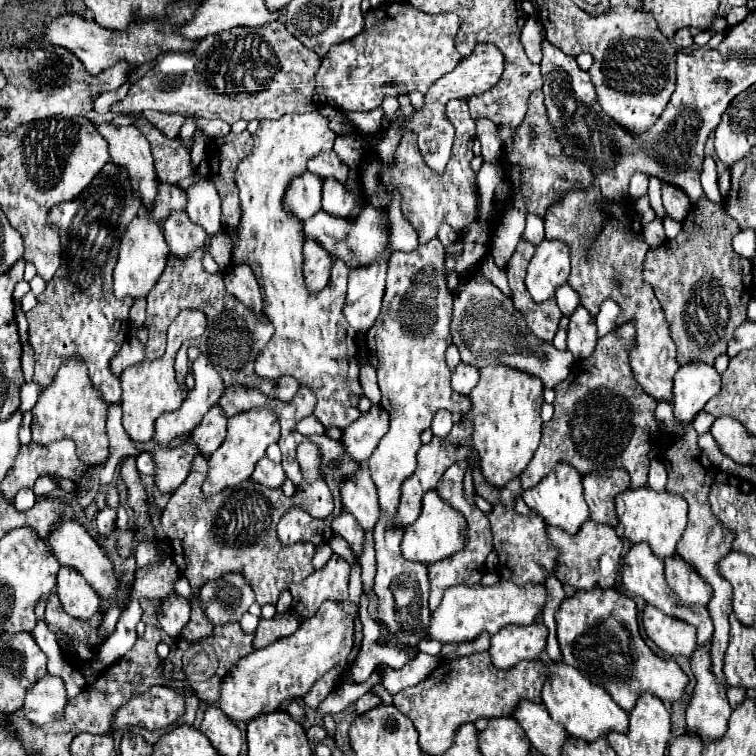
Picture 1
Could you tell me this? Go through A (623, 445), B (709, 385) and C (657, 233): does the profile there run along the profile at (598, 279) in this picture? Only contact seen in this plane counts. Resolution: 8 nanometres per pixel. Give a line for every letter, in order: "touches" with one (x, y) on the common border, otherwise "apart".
A: touches (630, 363)
B: touches (673, 382)
C: touches (644, 237)

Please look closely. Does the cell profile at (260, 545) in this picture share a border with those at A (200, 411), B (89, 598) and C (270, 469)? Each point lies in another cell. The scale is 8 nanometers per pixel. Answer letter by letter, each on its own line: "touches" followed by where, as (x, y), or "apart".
A: apart
B: apart
C: touches (263, 484)

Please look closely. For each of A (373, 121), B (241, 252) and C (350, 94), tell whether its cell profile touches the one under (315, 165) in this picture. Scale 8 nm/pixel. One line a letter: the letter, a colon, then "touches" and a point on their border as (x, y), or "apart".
A: apart
B: touches (315, 156)
C: apart

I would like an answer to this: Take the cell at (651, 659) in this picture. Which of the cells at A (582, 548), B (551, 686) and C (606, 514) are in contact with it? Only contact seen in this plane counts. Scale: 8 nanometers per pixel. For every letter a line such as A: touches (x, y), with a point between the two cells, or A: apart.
A: touches (597, 587)
B: touches (596, 684)
C: apart

